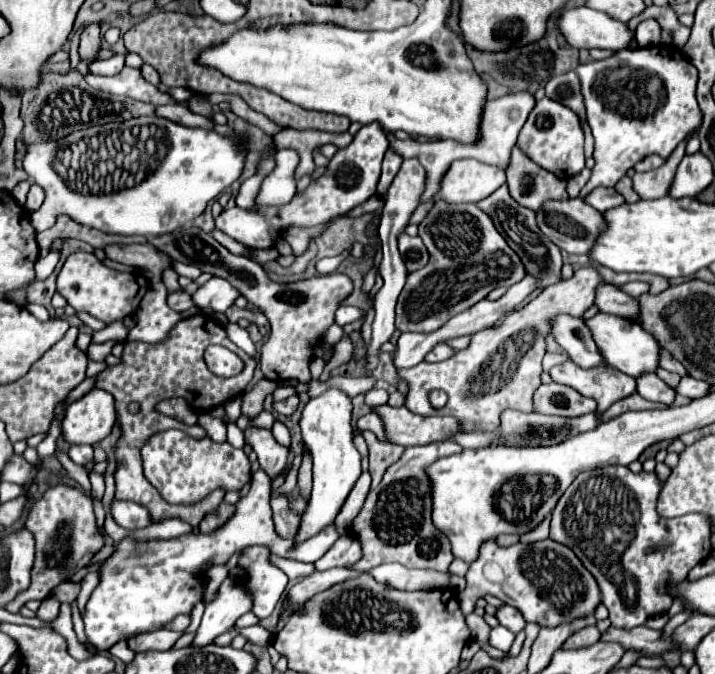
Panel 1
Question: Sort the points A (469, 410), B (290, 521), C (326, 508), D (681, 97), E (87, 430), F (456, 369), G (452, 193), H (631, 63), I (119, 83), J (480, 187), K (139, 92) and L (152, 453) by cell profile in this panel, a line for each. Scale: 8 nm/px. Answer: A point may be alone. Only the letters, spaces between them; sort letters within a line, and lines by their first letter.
A F
B
C
D H
E
G J
I K
L

